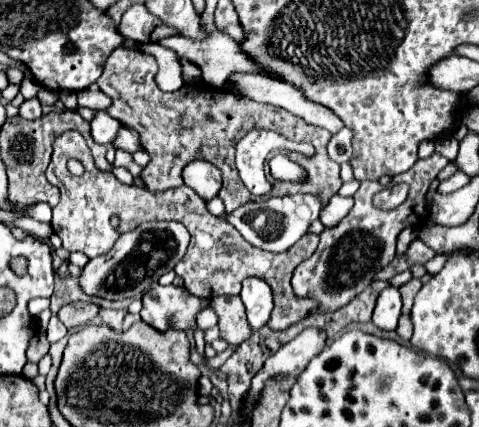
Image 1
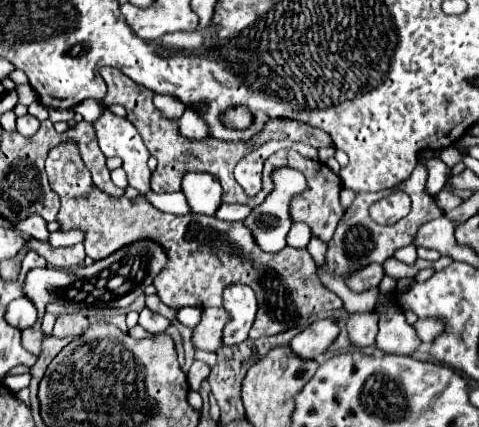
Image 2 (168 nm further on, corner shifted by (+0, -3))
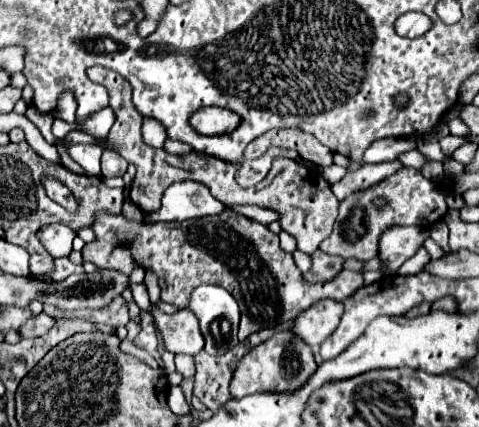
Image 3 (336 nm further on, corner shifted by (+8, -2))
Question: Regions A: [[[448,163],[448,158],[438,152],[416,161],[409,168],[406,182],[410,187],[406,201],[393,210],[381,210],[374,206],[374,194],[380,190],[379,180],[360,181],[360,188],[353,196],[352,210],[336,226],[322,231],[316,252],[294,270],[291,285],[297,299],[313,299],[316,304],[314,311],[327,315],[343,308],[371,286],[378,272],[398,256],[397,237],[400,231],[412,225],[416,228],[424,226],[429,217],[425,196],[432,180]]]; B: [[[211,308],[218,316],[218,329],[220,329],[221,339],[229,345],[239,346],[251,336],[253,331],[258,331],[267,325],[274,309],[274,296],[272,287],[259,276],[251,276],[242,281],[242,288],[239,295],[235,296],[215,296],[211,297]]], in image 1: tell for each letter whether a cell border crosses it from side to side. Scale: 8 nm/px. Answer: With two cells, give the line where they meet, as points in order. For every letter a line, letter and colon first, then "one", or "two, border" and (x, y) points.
A: one
B: two, border (239, 294), (244, 306), (247, 324), (252, 331)

